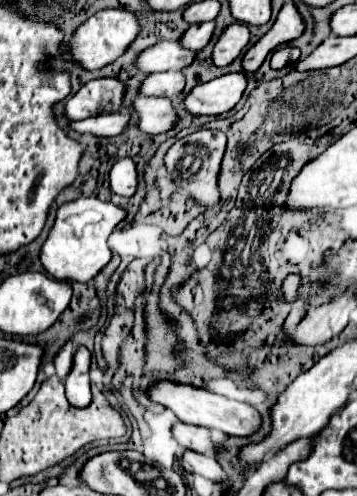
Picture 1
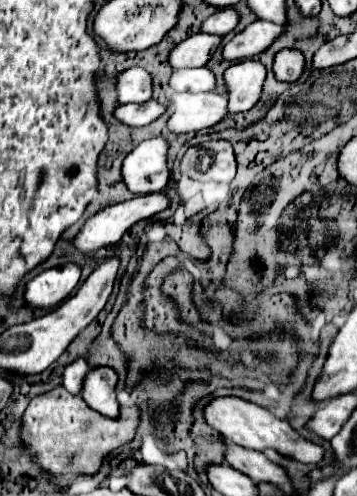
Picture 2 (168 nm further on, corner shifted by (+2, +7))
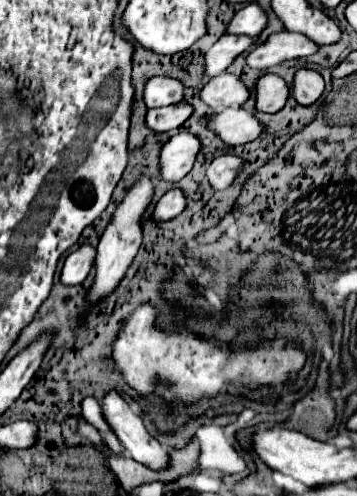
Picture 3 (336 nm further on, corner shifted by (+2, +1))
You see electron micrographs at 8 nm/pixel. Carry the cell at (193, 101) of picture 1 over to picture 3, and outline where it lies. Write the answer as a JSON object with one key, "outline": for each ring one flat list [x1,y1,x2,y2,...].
{"outline":[[264,73,256,79,256,111,276,113,284,107,290,95,290,87,274,73]]}

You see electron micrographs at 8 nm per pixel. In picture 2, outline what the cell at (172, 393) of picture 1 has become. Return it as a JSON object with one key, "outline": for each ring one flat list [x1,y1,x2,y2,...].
{"outline":[[218,397,214,399,206,411,204,417,208,421,210,427,214,427,216,431,220,431,224,437,228,437,232,443,246,447,246,449,254,449,254,451,264,451,264,449,274,449,276,453,296,459,300,463,320,463,324,459,324,447,316,445,314,441,302,437,298,431,292,429,292,425,286,419,278,419,272,411,258,407,254,403,236,399,236,397]]}

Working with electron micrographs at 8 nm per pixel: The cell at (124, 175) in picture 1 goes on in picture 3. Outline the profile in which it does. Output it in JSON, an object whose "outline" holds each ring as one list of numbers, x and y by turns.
{"outline":[[190,133,170,137,160,149,160,177,166,183,178,183,194,165,200,141]]}

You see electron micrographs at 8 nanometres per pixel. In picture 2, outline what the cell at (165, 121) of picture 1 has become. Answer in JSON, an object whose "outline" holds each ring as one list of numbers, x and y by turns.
{"outline":[[168,93,172,101,172,117,168,129,172,133,198,133,212,129,228,115,226,93]]}

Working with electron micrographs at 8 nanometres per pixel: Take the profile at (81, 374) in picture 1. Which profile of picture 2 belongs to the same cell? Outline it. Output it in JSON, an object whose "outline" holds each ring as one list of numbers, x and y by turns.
{"outline":[[104,367,90,369,86,375,86,385,82,387,82,399,94,411,98,411,110,419,118,419,120,403,116,399,116,391,114,391,116,383,118,383,116,371,104,369]]}

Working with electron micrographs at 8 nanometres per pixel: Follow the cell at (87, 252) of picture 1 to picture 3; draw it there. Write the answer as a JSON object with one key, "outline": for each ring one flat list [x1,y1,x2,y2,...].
{"outline":[[172,187,154,207,150,219,152,221,170,221,174,219,176,215,180,215,186,207,186,199,184,199,184,193,176,187]]}

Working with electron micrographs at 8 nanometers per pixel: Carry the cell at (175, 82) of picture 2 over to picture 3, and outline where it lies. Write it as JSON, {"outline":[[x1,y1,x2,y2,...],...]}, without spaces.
{"outline":[[222,73,218,77,212,77,202,83,200,99,212,109,222,111,224,107,240,107,248,99,250,91,248,87,234,75]]}

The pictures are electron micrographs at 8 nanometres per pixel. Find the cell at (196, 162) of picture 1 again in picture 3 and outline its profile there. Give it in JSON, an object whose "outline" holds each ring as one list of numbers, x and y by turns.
{"outline":[[220,155,216,157,208,169,206,169,206,181,212,189,220,191,220,189,226,189,232,185,236,173,238,173,238,167,240,167,240,159,234,157,234,155]]}

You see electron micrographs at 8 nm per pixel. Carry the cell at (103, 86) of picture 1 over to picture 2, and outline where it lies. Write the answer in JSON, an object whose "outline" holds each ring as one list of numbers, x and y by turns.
{"outline":[[132,67,118,77,118,101,142,103,152,99,152,77,142,67]]}

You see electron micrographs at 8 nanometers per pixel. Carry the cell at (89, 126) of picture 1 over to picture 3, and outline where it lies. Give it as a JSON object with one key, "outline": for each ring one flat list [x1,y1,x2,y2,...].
{"outline":[[176,103,168,107,158,107,158,109,148,109,146,113,146,127,152,131,172,131,180,127,192,113,192,107,188,103]]}

